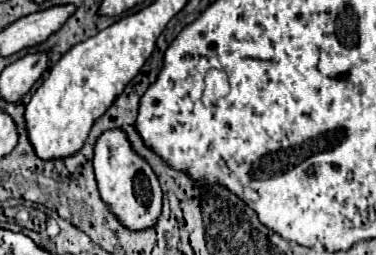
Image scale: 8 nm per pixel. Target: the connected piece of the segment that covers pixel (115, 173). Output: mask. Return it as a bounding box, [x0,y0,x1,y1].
[93,128,163,232]

